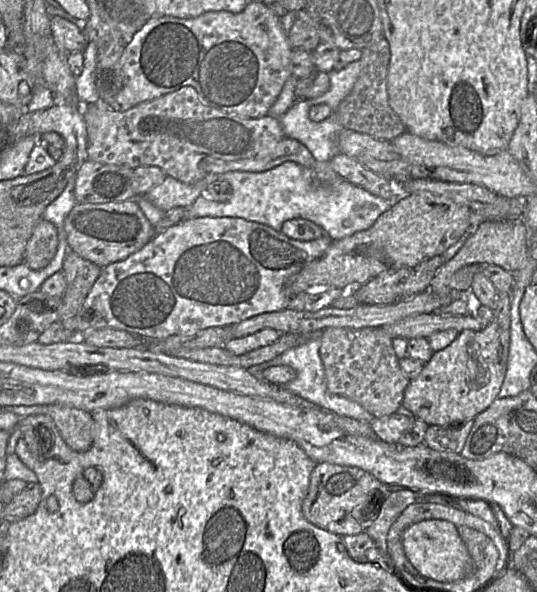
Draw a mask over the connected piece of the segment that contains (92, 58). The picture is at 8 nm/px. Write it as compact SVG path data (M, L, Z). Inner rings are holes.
M94 42L88 43L83 50L83 55L83 70L81 74L76 77L75 81L75 97L78 105L82 107L100 101L94 78L97 62L96 44Z

